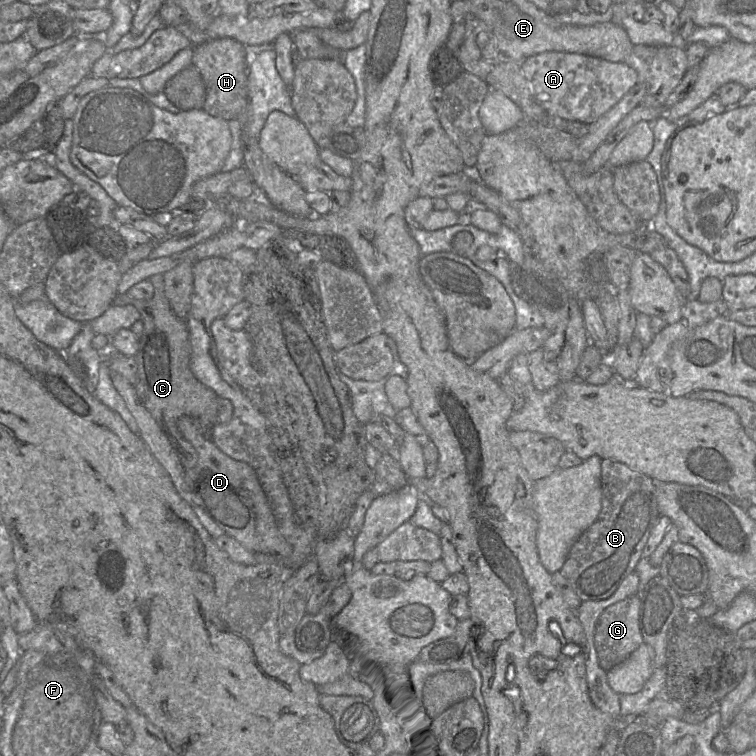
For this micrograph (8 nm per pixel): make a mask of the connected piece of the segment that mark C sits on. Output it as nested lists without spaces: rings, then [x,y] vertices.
[[[155,274],[147,280],[155,287],[151,299],[138,300],[124,293],[118,294],[112,305],[133,305],[142,317],[144,330],[139,337],[139,349],[135,355],[138,379],[134,388],[143,406],[169,436],[182,466],[187,470],[196,465],[198,455],[178,430],[177,420],[189,416],[204,426],[213,427],[218,423],[218,396],[199,382],[190,369],[191,344],[187,323],[171,308],[165,295],[164,274]]]

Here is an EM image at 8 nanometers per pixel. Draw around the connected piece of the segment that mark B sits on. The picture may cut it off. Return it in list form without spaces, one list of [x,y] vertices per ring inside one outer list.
[[[602,459],[601,489],[601,510],[597,519],[572,545],[559,571],[569,581],[581,601],[609,598],[621,582],[635,571],[649,534],[660,517],[655,495],[655,482],[648,476],[631,470],[623,463]]]

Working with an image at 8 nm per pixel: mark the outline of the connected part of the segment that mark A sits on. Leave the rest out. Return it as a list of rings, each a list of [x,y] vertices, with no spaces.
[[[545,52],[526,58],[520,69],[535,101],[554,117],[591,124],[616,105],[638,83],[637,72],[624,62],[560,52]]]

